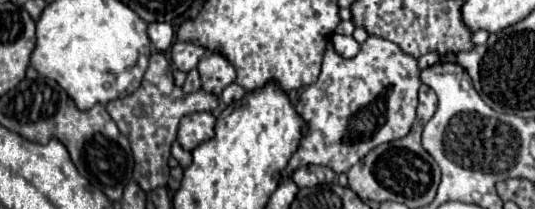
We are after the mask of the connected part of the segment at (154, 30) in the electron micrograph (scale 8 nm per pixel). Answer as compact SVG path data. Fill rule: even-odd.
M150 23L148 25L148 37L156 45L156 49L166 51L172 45L174 29L170 23Z

